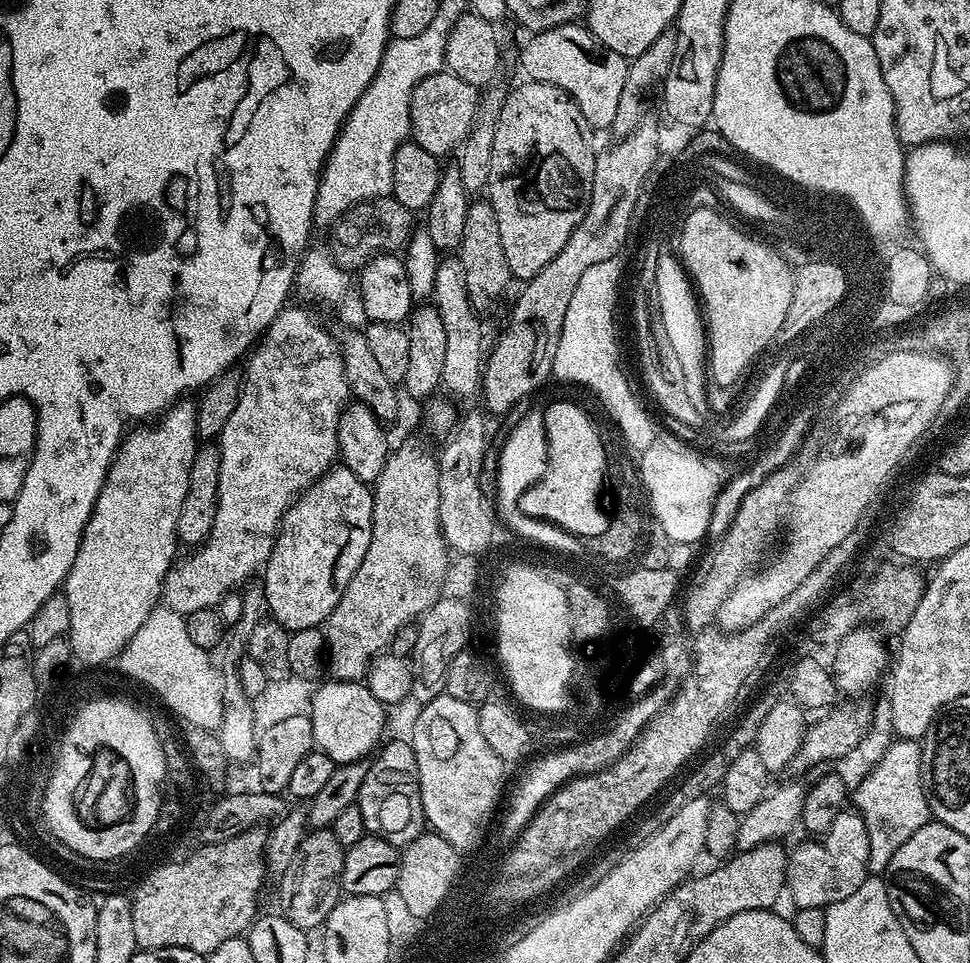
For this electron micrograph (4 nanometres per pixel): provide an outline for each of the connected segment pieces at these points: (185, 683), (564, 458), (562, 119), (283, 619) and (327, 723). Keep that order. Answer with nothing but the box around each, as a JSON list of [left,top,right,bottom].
[[118,606,223,730],[520,399,604,532],[486,79,598,282],[264,466,372,633],[310,679,386,766]]

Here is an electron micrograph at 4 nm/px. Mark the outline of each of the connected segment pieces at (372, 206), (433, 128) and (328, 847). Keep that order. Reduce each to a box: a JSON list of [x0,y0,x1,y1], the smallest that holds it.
[[330,195,414,270],[410,71,481,158],[278,829,345,932]]

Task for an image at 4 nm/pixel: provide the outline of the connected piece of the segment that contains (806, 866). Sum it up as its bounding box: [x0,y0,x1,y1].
[786,810,868,909]

